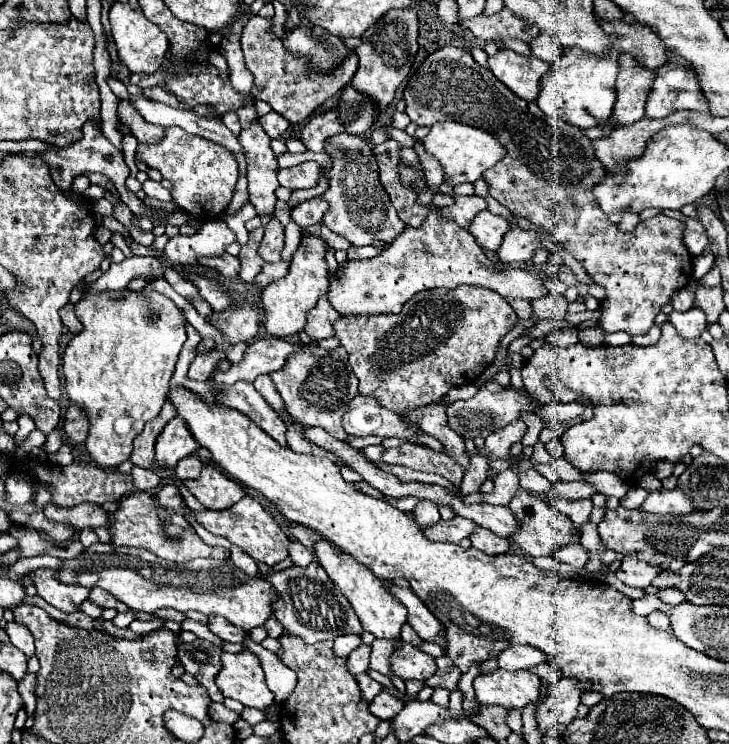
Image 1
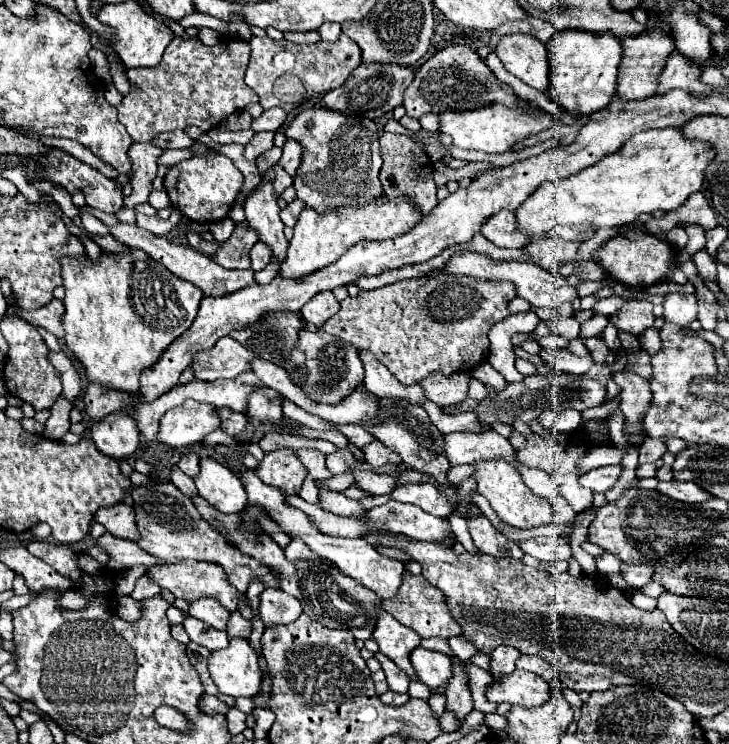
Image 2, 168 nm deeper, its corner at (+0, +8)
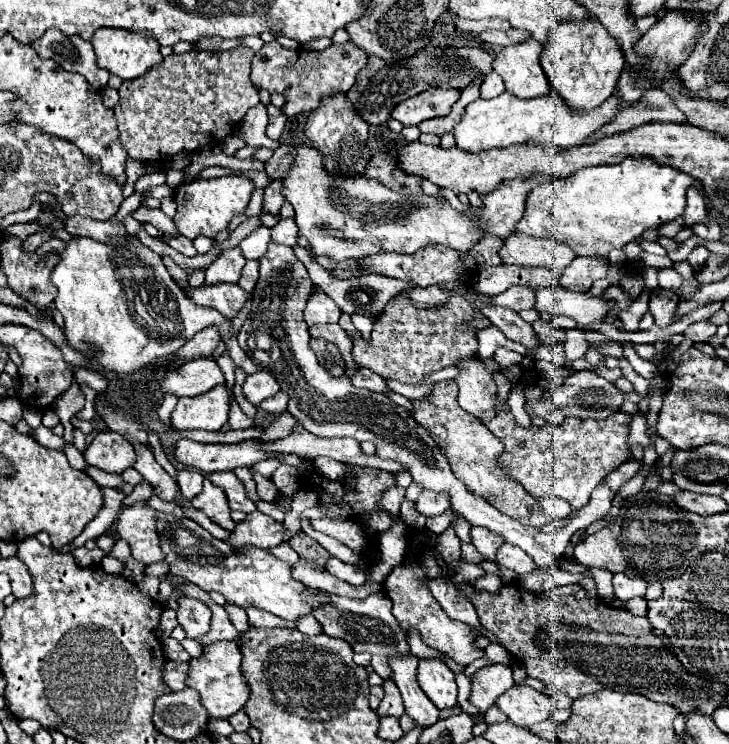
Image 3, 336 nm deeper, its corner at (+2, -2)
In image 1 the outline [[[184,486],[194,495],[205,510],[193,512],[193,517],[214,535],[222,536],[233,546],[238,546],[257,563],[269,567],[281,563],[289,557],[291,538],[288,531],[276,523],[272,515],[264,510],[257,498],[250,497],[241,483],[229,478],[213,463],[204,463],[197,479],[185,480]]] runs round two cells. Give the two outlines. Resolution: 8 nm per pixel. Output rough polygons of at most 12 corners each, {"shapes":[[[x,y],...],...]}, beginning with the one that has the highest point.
{"shapes":[[[213,463],[183,484],[205,509],[231,509],[246,495]],[[248,494],[193,517],[257,563],[289,557],[292,540]]]}

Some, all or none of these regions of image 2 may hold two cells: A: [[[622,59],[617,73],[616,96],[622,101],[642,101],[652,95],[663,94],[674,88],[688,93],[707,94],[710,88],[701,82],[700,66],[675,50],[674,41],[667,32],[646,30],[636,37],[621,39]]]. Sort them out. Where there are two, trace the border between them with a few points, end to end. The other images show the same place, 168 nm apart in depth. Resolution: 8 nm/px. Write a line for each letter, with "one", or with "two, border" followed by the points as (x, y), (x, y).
A: two, border (675, 50), (667, 57), (659, 74), (656, 86), (657, 93)

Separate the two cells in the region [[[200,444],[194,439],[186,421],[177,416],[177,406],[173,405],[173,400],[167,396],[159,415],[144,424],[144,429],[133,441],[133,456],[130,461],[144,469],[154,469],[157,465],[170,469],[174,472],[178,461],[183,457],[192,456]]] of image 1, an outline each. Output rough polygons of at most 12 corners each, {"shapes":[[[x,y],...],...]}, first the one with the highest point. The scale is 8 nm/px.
{"shapes":[[[167,396],[159,415],[133,441],[130,461],[154,469],[155,443],[177,406]],[[176,416],[155,443],[159,469],[174,472],[200,444]]]}

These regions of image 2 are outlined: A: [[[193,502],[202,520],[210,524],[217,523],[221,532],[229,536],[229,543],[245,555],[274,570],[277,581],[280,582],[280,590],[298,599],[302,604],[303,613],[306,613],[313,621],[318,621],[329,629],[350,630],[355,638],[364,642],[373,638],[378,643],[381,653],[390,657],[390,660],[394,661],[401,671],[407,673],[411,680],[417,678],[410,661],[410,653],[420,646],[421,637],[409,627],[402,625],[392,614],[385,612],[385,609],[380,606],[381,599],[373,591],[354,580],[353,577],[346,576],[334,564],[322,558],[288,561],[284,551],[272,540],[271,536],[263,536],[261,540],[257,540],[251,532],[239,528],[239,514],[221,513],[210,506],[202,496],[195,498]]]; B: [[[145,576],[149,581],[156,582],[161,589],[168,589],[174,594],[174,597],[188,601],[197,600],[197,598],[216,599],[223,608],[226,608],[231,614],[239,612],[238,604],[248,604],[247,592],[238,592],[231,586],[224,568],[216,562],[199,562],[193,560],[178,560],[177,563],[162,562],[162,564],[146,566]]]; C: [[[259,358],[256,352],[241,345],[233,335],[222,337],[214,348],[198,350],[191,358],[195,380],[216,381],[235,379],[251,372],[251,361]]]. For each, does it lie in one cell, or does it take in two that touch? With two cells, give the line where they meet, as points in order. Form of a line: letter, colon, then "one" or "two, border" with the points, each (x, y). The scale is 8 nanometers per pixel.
A: two, border (379, 604), (376, 612), (376, 623), (371, 632), (372, 637)
B: one
C: one

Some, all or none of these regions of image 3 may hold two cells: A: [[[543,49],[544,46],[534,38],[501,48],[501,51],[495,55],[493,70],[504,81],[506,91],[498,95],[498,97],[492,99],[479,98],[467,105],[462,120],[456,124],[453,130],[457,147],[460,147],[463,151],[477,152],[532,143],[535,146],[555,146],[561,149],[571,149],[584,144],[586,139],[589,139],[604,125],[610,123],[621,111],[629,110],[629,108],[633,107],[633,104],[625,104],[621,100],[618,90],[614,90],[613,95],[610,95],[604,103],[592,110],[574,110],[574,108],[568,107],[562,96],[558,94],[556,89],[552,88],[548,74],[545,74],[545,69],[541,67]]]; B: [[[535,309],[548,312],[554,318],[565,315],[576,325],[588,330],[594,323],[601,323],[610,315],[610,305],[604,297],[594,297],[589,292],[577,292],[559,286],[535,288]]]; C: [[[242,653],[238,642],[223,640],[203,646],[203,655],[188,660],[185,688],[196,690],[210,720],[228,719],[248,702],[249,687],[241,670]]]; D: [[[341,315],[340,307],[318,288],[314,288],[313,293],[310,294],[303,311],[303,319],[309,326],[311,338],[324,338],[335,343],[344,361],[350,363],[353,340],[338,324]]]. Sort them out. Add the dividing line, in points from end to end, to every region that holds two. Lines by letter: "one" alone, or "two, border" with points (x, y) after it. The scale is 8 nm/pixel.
A: two, border (552, 89), (542, 96), (531, 98), (520, 98), (512, 92), (506, 91)
B: one
C: one
D: two, border (337, 323), (323, 324), (309, 326)

